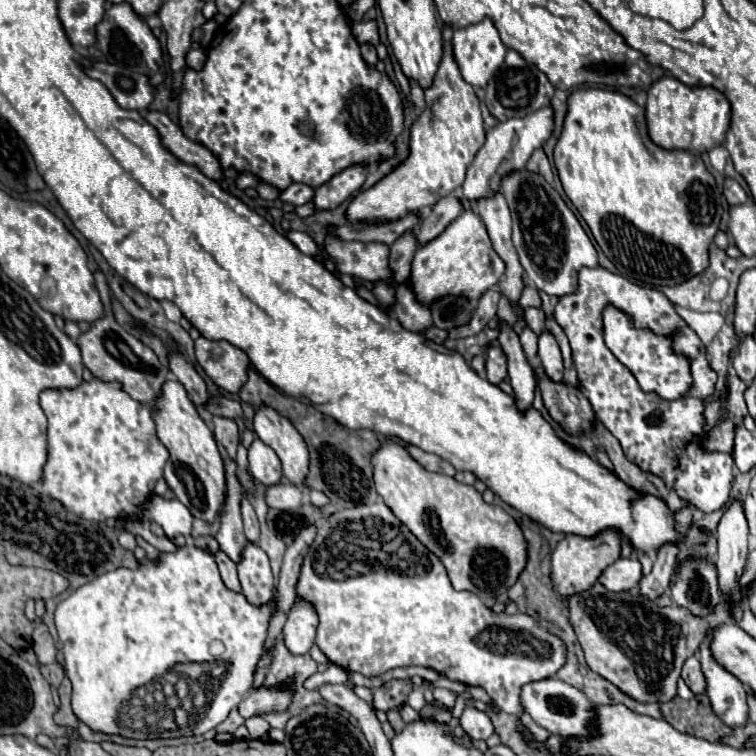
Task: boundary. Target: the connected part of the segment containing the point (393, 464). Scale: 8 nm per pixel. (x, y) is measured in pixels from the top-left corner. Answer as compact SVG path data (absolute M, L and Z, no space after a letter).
M384 442L372 464L378 494L402 524L440 558L454 590L474 592L482 600L508 592L510 582L518 580L528 562L526 538L512 516L496 504L486 504L474 486L424 470L402 444Z

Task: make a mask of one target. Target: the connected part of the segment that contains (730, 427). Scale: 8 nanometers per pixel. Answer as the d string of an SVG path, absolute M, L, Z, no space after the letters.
M724 416L704 438L704 448L708 448L710 452L718 450L718 452L728 452L732 454L734 448L734 430L736 424L730 416Z

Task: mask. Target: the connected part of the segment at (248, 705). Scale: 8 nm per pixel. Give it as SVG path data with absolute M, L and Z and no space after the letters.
M294 680L276 684L276 686L252 688L238 706L240 714L244 718L252 718L252 716L268 714L268 712L286 712L288 706L292 704L292 696L294 696L292 684L294 684Z

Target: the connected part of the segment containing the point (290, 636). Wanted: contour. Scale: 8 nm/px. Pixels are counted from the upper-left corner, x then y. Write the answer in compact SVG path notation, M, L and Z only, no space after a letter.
M296 600L296 606L288 612L288 620L282 628L286 648L296 656L306 654L314 644L316 626L318 626L318 614L314 606Z

